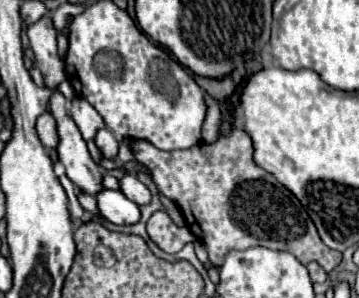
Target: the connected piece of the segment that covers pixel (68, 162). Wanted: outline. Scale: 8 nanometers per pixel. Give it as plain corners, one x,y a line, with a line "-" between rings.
54,92
50,96
50,114
56,118
56,126
58,126
58,134
60,134
58,156
66,168
68,178
80,192
96,196
100,190
104,190
104,186
102,186
104,174
100,172
98,164
92,160
92,156
86,148
86,142
84,142
80,130
76,130
76,124
72,122
72,118
68,114
66,100
60,92

